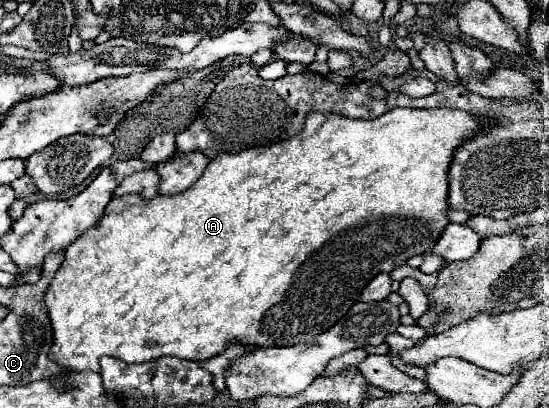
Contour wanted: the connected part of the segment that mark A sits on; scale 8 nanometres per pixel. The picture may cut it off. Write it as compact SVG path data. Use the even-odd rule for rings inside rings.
M440 107L440 109L392 109L376 119L348 119L344 115L338 113L328 113L328 111L312 111L308 113L306 121L304 121L304 129L300 131L300 135L296 135L294 139L286 139L286 141L278 141L278 143L270 143L270 145L260 145L260 147L250 147L244 149L240 153L220 153L216 159L210 161L210 165L206 167L206 171L202 173L202 177L184 193L180 195L156 195L148 201L144 201L138 195L122 195L122 197L114 197L104 215L100 217L98 225L88 229L84 235L80 235L80 239L76 239L68 249L66 249L66 261L60 267L60 273L56 273L56 279L52 281L52 285L46 291L46 307L48 307L48 315L52 321L52 329L54 329L54 345L50 349L50 357L60 363L62 367L72 367L72 371L82 371L82 369L92 369L92 371L100 371L98 359L102 355L110 355L110 357L120 357L126 363L144 363L144 361L152 361L158 359L162 355L174 355L178 359L190 359L190 361L200 361L200 359L208 359L214 355L220 355L220 351L226 349L226 345L232 339L240 339L244 345L250 347L284 347L284 345L298 345L298 343L310 343L320 331L326 331L328 327L332 327L336 321L340 321L346 311L358 301L362 287L368 285L368 279L376 277L378 273L390 273L396 267L404 265L410 257L414 255L424 255L426 251L432 251L432 243L436 243L436 239L440 239L440 231L444 231L444 227L450 223L446 213L448 213L448 169L450 163L454 159L454 151L466 143L468 139L476 137L478 133L482 133L486 127L490 125L490 119L486 117L478 117L472 115L468 111L458 111L458 109L448 109L448 107Z

